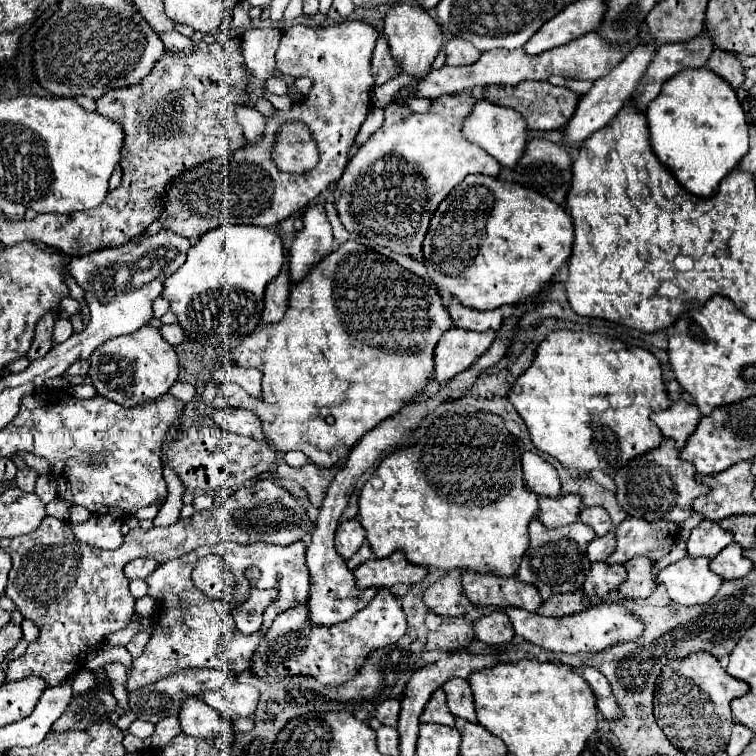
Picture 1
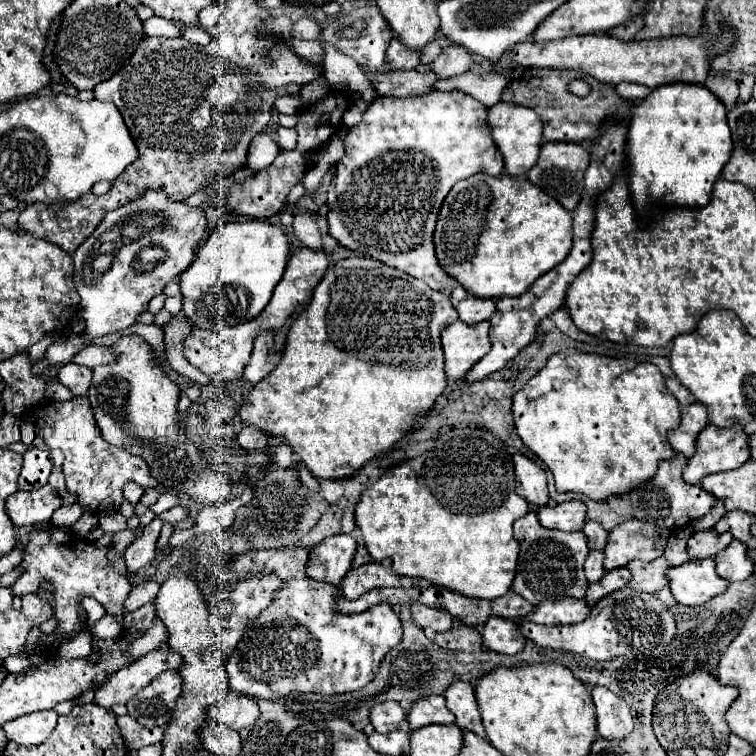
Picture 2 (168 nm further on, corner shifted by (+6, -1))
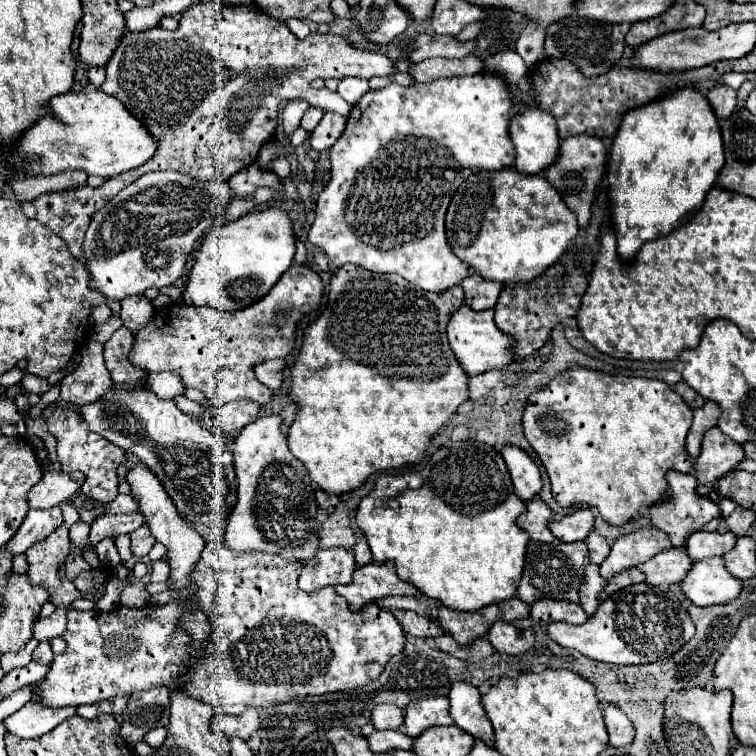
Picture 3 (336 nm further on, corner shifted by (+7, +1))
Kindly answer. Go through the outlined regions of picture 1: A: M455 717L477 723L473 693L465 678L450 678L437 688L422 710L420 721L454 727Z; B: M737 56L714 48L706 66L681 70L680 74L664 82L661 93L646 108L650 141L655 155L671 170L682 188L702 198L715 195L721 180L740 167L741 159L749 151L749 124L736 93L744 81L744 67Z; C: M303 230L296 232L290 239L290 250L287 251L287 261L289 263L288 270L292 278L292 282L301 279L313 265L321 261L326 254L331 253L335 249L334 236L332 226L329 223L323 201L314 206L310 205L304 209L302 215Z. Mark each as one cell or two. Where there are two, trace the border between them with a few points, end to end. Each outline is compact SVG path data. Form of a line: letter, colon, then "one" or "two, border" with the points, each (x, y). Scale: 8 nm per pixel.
A: two, border (442, 687), (447, 707), (454, 717)
B: two, border (705, 67), (711, 69), (736, 89)
C: one

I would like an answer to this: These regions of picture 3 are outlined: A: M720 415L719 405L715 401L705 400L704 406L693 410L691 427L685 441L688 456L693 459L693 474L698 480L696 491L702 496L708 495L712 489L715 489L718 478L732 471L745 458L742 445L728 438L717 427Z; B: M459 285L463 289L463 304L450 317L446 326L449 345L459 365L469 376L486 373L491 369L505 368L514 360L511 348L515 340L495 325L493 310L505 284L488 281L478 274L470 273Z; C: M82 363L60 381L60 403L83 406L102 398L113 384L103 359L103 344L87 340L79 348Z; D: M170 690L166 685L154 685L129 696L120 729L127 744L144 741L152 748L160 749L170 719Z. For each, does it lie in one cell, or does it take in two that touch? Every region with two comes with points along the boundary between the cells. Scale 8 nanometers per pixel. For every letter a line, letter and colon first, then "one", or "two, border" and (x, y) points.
A: two, border (716, 426), (712, 426), (703, 435), (700, 450), (695, 460)
B: two, border (463, 304), (474, 311), (492, 309)
C: one
D: two, border (166, 728), (156, 727), (150, 730), (142, 738), (143, 740)

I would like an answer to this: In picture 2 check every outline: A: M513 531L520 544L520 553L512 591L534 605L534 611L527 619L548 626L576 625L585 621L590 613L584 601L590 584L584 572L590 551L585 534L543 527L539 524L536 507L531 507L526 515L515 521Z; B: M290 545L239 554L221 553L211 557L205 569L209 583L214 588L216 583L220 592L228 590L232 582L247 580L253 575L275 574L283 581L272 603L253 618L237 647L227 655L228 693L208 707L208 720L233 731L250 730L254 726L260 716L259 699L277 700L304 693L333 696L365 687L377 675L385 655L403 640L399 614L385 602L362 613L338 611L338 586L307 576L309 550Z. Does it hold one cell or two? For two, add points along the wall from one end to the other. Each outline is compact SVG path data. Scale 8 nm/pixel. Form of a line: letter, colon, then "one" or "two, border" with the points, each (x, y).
A: two, border (583, 600), (572, 597), (542, 599), (534, 606)
B: two, border (228, 691), (252, 696), (256, 700)

